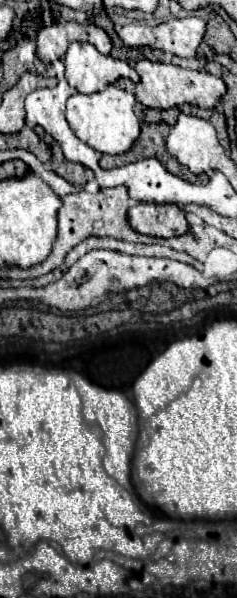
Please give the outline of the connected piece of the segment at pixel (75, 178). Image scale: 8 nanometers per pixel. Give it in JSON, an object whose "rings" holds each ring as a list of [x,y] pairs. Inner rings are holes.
{"rings":[[[51,142],[51,150],[53,150],[53,158],[51,158],[53,172],[59,174],[61,178],[65,178],[69,184],[73,184],[73,186],[85,186],[88,181],[95,178],[91,169],[81,166],[81,164],[67,162],[57,142]]]}

